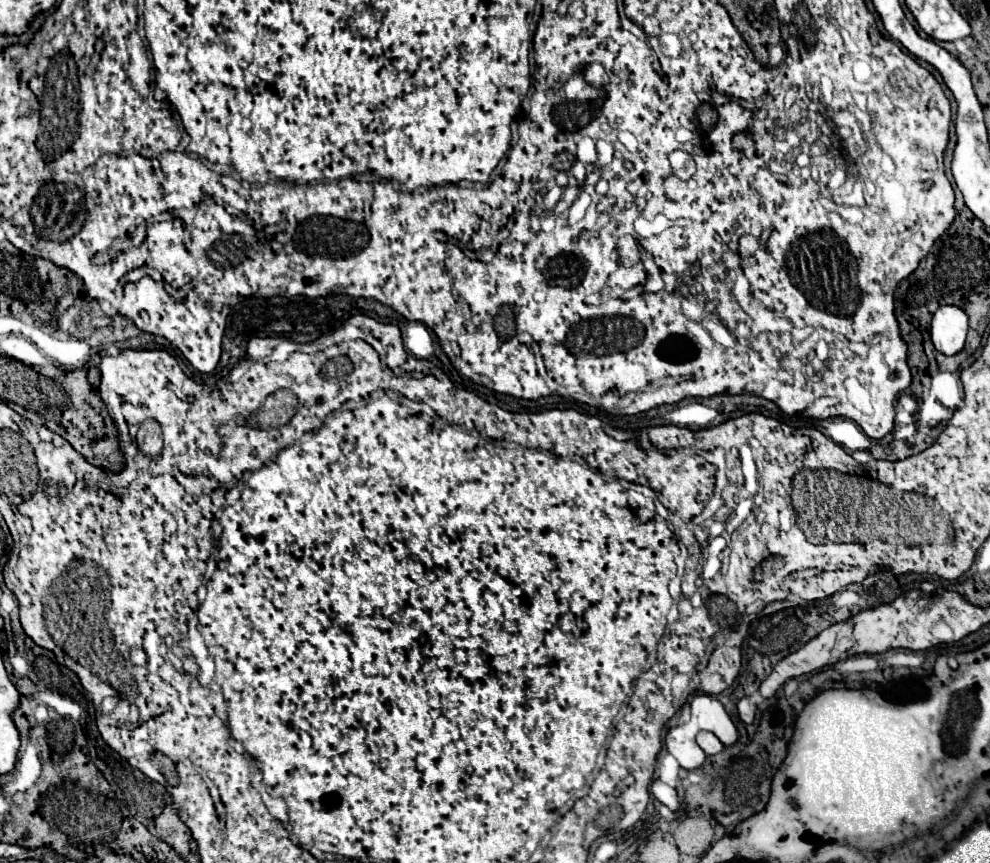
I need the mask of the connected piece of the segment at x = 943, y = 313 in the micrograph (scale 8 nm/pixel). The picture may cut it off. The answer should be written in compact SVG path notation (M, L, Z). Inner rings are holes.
M940 306L930 326L934 348L946 356L962 352L968 334L968 316L960 306Z

